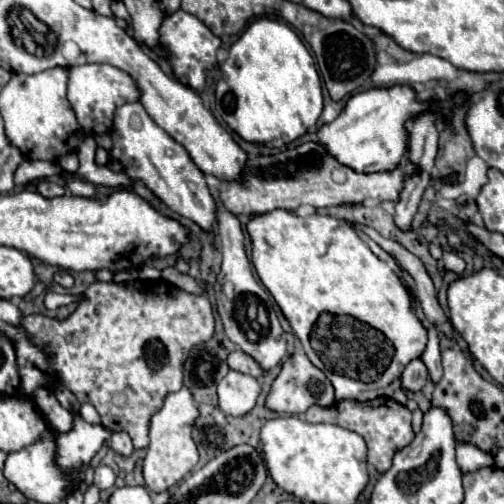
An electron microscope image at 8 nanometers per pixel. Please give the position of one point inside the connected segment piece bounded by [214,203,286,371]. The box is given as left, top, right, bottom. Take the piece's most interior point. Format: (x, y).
(247, 310)

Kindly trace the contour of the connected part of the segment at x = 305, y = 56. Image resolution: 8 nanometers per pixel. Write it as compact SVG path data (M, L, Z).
M268 16L254 19L220 65L222 79L216 85L216 115L248 143L270 143L282 135L294 141L312 129L322 114L322 80L304 42L290 27L285 21Z

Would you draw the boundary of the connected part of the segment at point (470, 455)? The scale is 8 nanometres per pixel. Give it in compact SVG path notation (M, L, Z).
M468 443L456 445L456 461L458 461L462 473L470 473L470 471L478 471L482 467L494 465L494 457L490 453L484 453L482 449L468 445Z

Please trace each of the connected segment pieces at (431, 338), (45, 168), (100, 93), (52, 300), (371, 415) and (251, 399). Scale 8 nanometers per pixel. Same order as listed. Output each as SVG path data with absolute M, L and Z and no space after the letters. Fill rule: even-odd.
M428 327L428 345L422 355L422 361L430 371L430 379L438 383L442 377L442 365L440 365L440 349L438 349L438 331L434 327Z
M24 159L20 163L20 167L16 169L16 173L14 173L14 181L16 181L16 187L22 187L22 185L26 185L30 181L52 177L52 175L60 175L60 173L62 173L62 169L56 163Z
M88 63L88 65L78 65L70 67L70 77L68 77L68 101L78 117L78 123L90 133L108 133L112 129L114 113L120 105L132 103L140 99L140 89L136 87L136 81L116 69L114 65L100 65L100 63Z
M46 293L44 297L44 303L46 303L46 309L58 309L60 305L70 305L70 303L80 303L84 299L84 295L58 295L58 293Z
M380 397L378 401L366 401L366 403L338 401L332 407L314 405L306 411L306 421L308 423L334 423L334 425L340 425L344 429L350 429L350 431L362 435L366 445L368 445L368 463L374 465L380 473L390 469L392 457L398 449L412 443L414 433L412 433L412 427L410 427L410 419L412 419L412 413L404 405L400 405L400 403L396 403L394 399L388 399L388 397Z
M230 371L218 385L218 407L226 415L242 417L256 405L260 385L252 375Z

